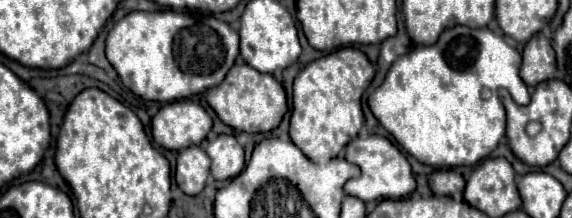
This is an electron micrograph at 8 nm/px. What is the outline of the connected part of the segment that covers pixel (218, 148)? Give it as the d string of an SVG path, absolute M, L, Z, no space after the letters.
M220 134L206 144L206 154L212 160L210 174L216 180L236 178L244 168L244 148L232 134Z

